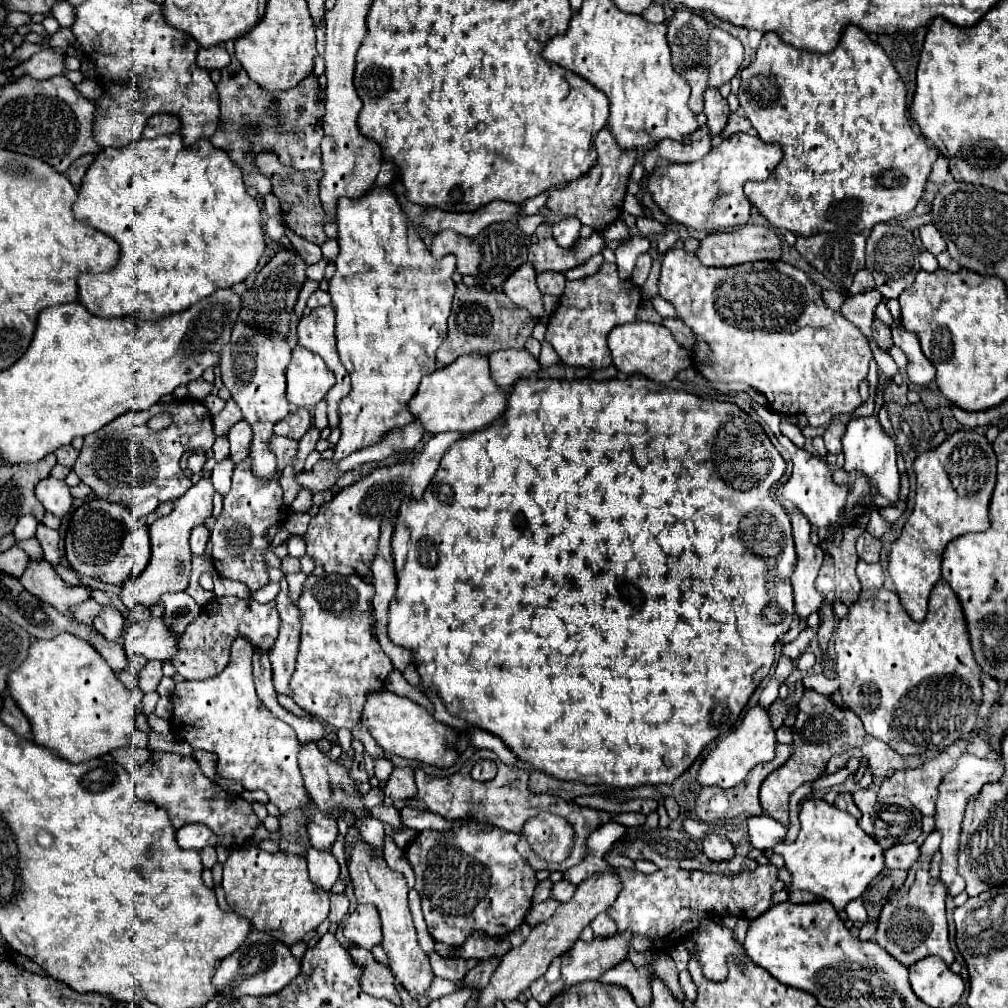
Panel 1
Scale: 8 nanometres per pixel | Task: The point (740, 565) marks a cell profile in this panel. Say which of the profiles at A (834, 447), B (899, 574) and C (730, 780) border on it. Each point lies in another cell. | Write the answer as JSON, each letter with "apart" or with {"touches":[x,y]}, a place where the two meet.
{"A":"apart","B":"apart","C":{"touches":[738,723]}}

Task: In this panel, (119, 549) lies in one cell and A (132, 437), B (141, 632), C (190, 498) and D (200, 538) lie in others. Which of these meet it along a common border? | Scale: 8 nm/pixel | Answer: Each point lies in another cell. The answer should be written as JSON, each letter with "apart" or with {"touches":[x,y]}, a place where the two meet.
{"A":{"touches":[122,506]},"B":"apart","C":{"touches":[149,559]},"D":"apart"}

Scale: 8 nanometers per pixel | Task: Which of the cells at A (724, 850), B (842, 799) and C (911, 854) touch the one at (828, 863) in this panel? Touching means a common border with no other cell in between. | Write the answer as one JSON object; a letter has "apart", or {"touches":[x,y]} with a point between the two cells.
{"A":"apart","B":{"touches":[844,811]},"C":{"touches":[883,858]}}

